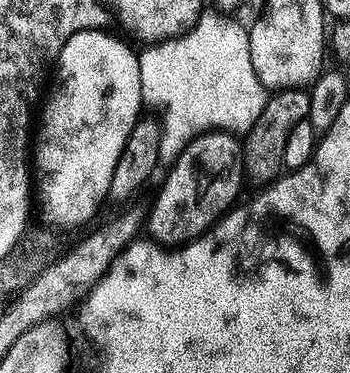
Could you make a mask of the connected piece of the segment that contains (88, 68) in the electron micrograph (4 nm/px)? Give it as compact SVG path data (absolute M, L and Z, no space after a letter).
M84 29L73 33L71 39L63 47L63 51L57 56L55 71L57 69L57 82L53 85L53 96L45 101L41 109L41 130L35 133L35 193L41 196L41 209L53 221L83 221L95 214L97 208L110 196L111 177L115 172L116 161L123 154L124 144L131 135L138 118L142 116L143 102L141 100L141 80L139 79L139 56L125 41L112 37L105 29Z

